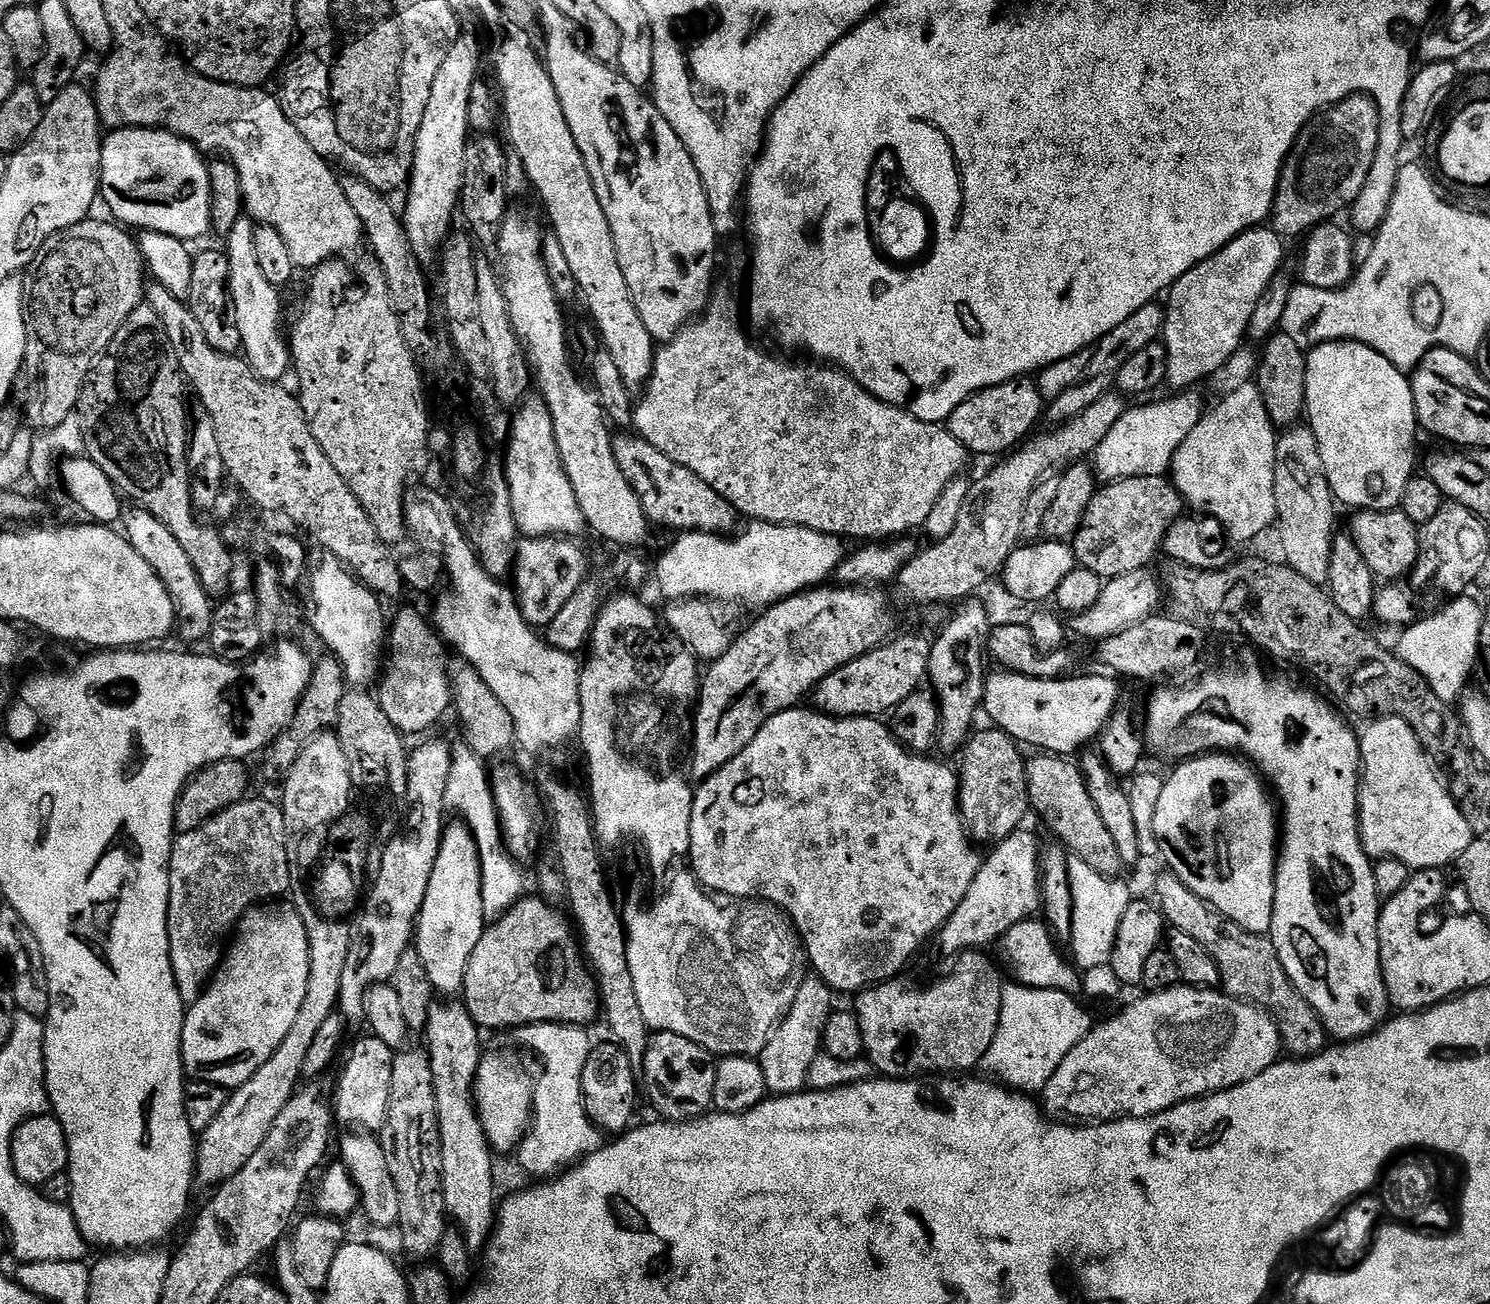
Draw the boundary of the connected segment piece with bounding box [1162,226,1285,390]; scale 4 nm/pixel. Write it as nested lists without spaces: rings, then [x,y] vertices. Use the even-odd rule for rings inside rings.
[[[1261,226],[1259,228],[1249,228],[1248,231],[1243,232],[1240,236],[1234,237],[1223,250],[1217,252],[1215,256],[1204,260],[1198,266],[1194,266],[1186,274],[1182,274],[1182,278],[1178,278],[1178,282],[1173,284],[1170,291],[1167,293],[1166,311],[1164,314],[1164,330],[1162,333],[1162,343],[1166,350],[1166,358],[1168,359],[1168,379],[1166,381],[1167,387],[1172,390],[1192,390],[1197,387],[1196,383],[1207,381],[1209,376],[1214,374],[1214,370],[1218,370],[1218,366],[1222,366],[1231,358],[1233,354],[1240,351],[1242,345],[1245,343],[1248,335],[1248,327],[1250,326],[1250,314],[1254,314],[1254,306],[1258,306],[1258,298],[1262,298],[1262,294],[1266,290],[1266,286],[1270,286],[1270,282],[1276,277],[1276,273],[1281,271],[1284,260],[1284,244],[1285,241],[1273,232],[1271,227]]]

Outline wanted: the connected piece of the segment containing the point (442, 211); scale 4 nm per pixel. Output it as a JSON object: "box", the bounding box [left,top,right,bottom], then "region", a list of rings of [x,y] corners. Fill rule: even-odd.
{"box":[402,30,480,266],"region":[[[468,30],[461,31],[454,46],[450,46],[450,54],[446,54],[430,89],[430,102],[426,102],[426,114],[422,114],[422,126],[416,135],[412,175],[406,185],[408,201],[402,207],[404,229],[410,238],[410,246],[425,266],[437,259],[444,241],[453,231],[452,215],[458,212],[464,151],[470,139],[470,90],[474,90],[474,82],[480,75],[480,40]]]}

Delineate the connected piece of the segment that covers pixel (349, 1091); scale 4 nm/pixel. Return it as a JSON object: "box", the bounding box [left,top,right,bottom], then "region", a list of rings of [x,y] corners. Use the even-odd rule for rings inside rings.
{"box":[334,1034,394,1134],"region":[[[365,1034],[352,1048],[334,1095],[334,1116],[337,1121],[349,1124],[349,1129],[363,1130],[368,1134],[379,1133],[386,1122],[386,1110],[390,1106],[390,1076],[394,1049],[386,1046],[382,1038]]]}

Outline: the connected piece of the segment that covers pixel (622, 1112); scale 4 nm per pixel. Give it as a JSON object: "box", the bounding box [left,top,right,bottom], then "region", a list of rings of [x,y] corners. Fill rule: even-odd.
{"box":[581,1042,638,1134],"region":[[[607,1042],[591,1049],[589,1057],[586,1060],[585,1070],[581,1078],[581,1094],[583,1096],[583,1106],[588,1112],[588,1116],[593,1124],[604,1134],[623,1134],[628,1131],[633,1123],[632,1115],[636,1112],[636,1086],[638,1090],[638,1068],[632,1063],[630,1054],[619,1044]]]}

